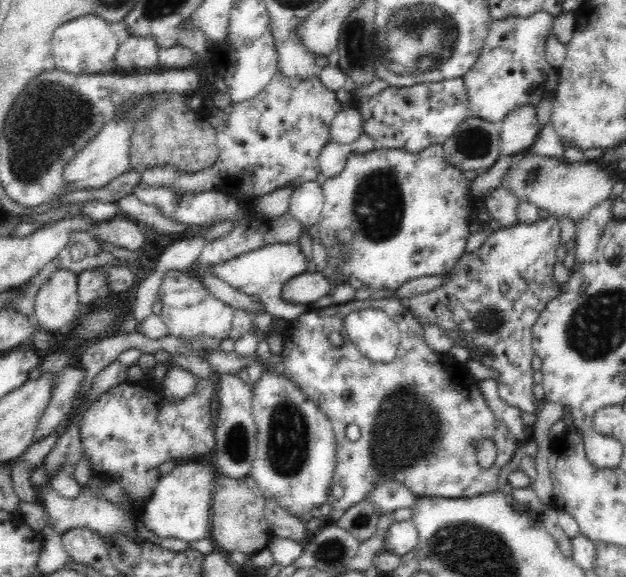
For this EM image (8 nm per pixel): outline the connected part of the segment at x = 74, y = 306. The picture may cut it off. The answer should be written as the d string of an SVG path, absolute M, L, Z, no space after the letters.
M60 269L41 286L34 298L33 320L45 331L62 333L83 308L77 291L78 273Z

